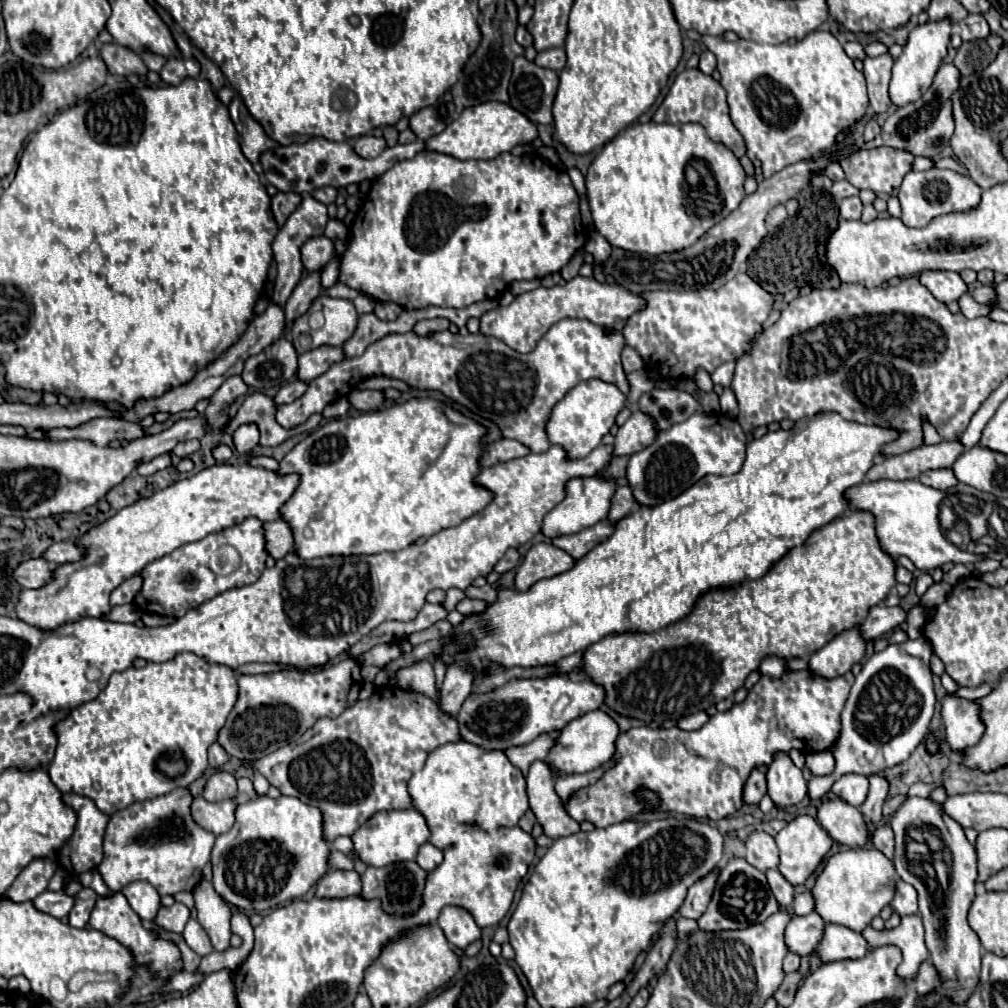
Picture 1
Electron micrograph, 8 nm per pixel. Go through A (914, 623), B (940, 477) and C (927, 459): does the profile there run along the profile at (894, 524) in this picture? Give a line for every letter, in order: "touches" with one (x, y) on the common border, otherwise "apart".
A: apart
B: touches (932, 487)
C: touches (892, 479)

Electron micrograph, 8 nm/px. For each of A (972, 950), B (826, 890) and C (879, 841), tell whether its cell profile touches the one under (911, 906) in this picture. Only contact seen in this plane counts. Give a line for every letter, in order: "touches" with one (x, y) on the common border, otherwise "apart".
A: touches (914, 889)
B: touches (894, 892)
C: apart

